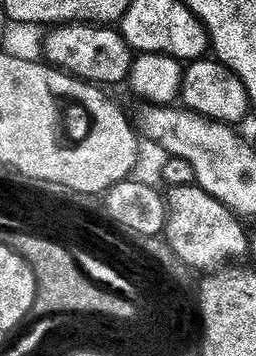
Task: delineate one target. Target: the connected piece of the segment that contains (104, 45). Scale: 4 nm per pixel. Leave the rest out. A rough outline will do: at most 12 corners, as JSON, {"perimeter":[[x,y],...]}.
{"perimeter":[[68,23],[44,36],[48,64],[124,84],[135,56],[118,30]]}

